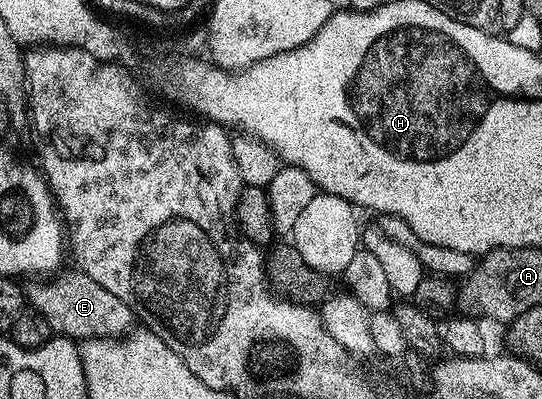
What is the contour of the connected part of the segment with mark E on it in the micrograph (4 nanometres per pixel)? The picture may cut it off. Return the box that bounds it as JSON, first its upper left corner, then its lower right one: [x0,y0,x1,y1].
[26,270,134,342]

